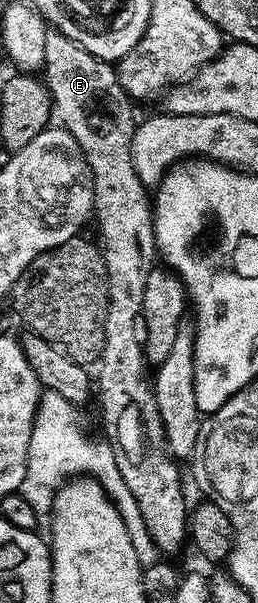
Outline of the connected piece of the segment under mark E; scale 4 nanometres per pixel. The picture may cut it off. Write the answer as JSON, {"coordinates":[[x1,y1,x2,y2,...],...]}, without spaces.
{"coordinates":[[53,29,46,33,42,71,44,84,53,104,53,114,57,122,68,133,72,133,72,137,76,137,86,164,94,175,94,210,96,223,98,219,98,231,102,234,100,246,106,266,110,302,108,318,104,321,104,349,96,367,96,401,98,399,102,405,102,423,106,426,107,435,105,438,114,454,116,469,120,469,120,477,124,477,124,485,128,485,132,497,136,497,150,540,156,544,159,552,174,551,188,539,188,507,186,509,186,495,182,492,182,475,178,472,178,463,167,447,160,405,154,396,152,371,146,361,144,285,148,285,148,273,152,273,156,266,158,246,154,240,152,199,149,194,146,196,147,186,140,181,132,161,135,104,120,85,118,72,111,64,88,53,88,49]]}

